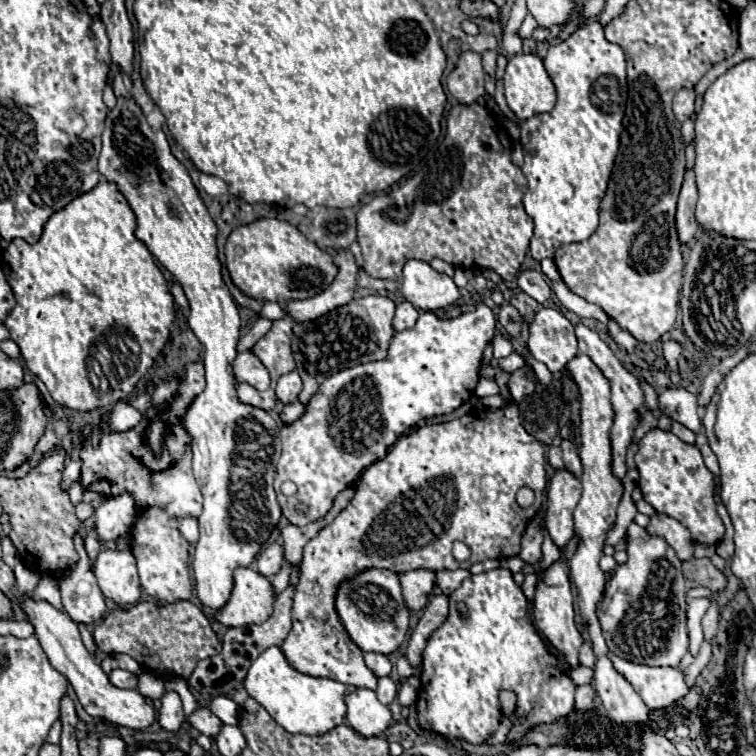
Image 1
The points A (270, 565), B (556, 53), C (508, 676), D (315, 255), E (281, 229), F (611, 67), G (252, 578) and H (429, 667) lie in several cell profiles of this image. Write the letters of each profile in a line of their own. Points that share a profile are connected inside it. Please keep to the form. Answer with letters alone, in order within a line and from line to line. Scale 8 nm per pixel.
A
B F
C H
D E
G

